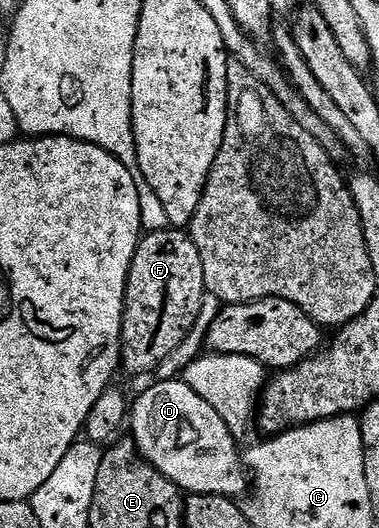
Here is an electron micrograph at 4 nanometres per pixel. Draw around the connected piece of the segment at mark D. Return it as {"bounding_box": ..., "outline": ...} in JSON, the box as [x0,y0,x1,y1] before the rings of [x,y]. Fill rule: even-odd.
{"bounding_box":[131,379,247,499],"outline":[[[183,379],[157,381],[131,405],[131,436],[142,457],[149,461],[167,479],[171,479],[186,494],[208,495],[237,499],[247,489],[247,469],[243,464],[242,450],[237,450],[238,438],[228,429],[215,407],[207,403]]]}

